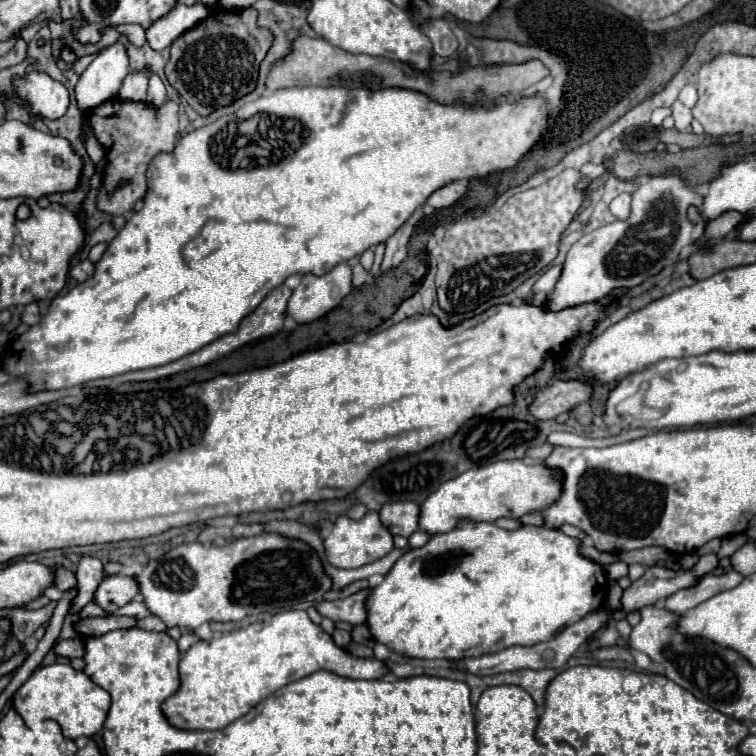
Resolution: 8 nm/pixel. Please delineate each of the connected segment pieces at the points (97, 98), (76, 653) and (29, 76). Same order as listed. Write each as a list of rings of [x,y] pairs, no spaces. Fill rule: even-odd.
[[[115,42],[109,48],[105,48],[99,56],[95,56],[89,68],[81,74],[75,86],[79,108],[87,112],[103,104],[105,100],[117,96],[127,74],[129,74],[127,50],[121,42]]]
[[[81,638],[75,640],[59,640],[55,644],[55,654],[65,656],[65,658],[81,658],[84,655],[85,646]]]
[[[31,70],[25,76],[15,78],[13,90],[23,106],[37,118],[57,120],[67,112],[71,102],[69,90],[39,70]]]

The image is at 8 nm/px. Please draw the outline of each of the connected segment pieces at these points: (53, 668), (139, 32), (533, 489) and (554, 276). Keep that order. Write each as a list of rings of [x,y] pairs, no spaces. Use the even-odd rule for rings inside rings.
[[[55,662],[51,666],[37,668],[13,696],[13,706],[27,726],[33,726],[41,720],[55,720],[61,726],[65,738],[69,740],[75,740],[79,736],[89,738],[97,734],[103,728],[109,704],[109,692],[97,686],[85,672],[75,670],[65,662]]]
[[[137,24],[117,26],[117,30],[119,30],[121,34],[125,34],[125,36],[129,38],[129,42],[131,42],[131,44],[135,44],[135,46],[141,46],[141,44],[145,42],[145,30],[143,30],[141,26],[137,26]]]
[[[503,460],[503,462],[493,462],[485,468],[473,468],[469,472],[463,472],[461,476],[447,480],[445,484],[441,484],[441,488],[437,488],[437,492],[431,492],[425,502],[421,504],[421,516],[419,516],[419,530],[427,532],[427,534],[445,534],[449,530],[453,530],[457,526],[459,518],[467,518],[467,520],[475,520],[475,522],[495,522],[501,516],[507,518],[519,518],[521,514],[529,514],[529,512],[537,512],[545,506],[549,506],[551,502],[555,502],[561,494],[561,472],[559,470],[551,470],[543,464],[535,464],[535,466],[527,466],[521,460]]]
[[[551,266],[551,268],[535,282],[535,286],[533,286],[535,296],[543,296],[543,294],[551,292],[551,290],[553,290],[553,284],[559,280],[559,276],[561,276],[561,266]]]

